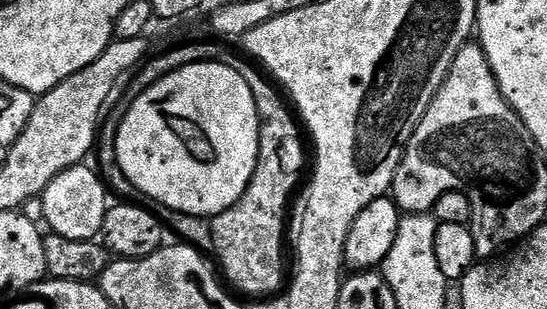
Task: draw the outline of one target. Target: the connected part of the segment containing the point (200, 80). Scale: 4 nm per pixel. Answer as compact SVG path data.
M221 61L186 64L186 66L180 67L176 71L169 73L169 75L162 77L156 84L150 85L135 101L127 104L126 110L128 112L121 117L120 124L116 127L114 150L122 173L139 189L145 199L156 199L162 205L187 215L211 217L230 209L230 205L234 205L234 201L238 201L238 197L242 197L242 193L246 193L246 185L250 185L250 181L256 172L260 118L258 117L258 109L254 105L253 84L248 84L236 70L235 66L227 67Z

